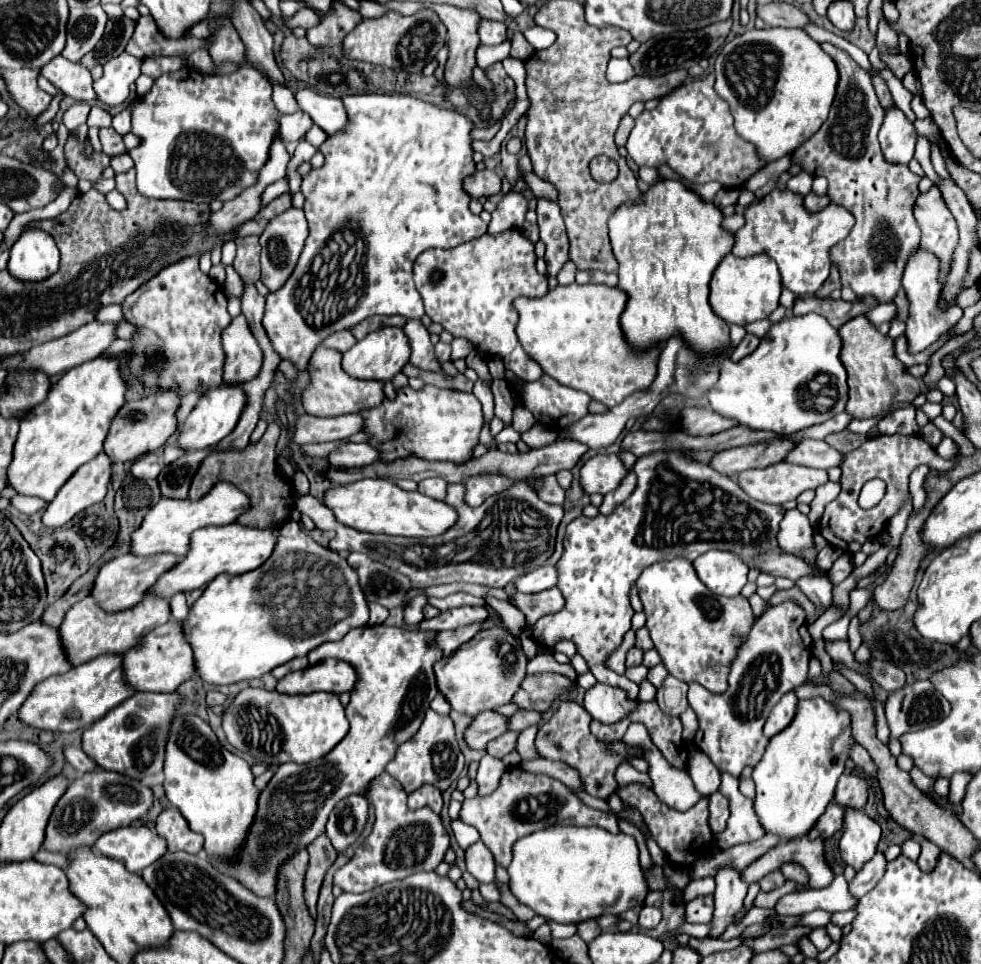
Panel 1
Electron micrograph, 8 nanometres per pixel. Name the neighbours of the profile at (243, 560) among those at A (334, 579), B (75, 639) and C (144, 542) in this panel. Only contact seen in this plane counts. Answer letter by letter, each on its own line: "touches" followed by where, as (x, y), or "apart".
A: touches (253, 568)
B: touches (157, 597)
C: touches (201, 528)

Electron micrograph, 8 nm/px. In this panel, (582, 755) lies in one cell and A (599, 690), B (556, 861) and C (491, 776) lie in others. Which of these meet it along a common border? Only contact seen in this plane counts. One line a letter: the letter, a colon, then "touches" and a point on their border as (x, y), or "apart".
A: touches (586, 711)
B: apart
C: apart

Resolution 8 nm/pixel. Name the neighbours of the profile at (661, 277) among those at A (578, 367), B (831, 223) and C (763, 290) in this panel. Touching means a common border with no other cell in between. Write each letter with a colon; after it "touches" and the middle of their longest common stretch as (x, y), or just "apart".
A: touches (620, 317)
B: touches (733, 243)
C: touches (709, 292)

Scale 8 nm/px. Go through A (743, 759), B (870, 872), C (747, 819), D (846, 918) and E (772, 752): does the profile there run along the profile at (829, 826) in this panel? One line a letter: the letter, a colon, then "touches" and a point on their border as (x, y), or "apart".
A: apart
B: apart
C: apart
D: apart
E: touches (819, 818)

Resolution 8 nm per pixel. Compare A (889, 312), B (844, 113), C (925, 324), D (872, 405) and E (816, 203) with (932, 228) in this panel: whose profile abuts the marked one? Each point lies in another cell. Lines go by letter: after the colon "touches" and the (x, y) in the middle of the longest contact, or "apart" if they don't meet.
A: apart
B: touches (916, 221)
C: touches (938, 262)
D: apart
E: apart

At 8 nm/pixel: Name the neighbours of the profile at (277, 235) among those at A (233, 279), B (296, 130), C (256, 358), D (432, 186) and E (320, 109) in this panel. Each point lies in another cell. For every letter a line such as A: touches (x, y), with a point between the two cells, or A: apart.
A: apart
B: apart
C: apart
D: touches (300, 253)
E: apart

